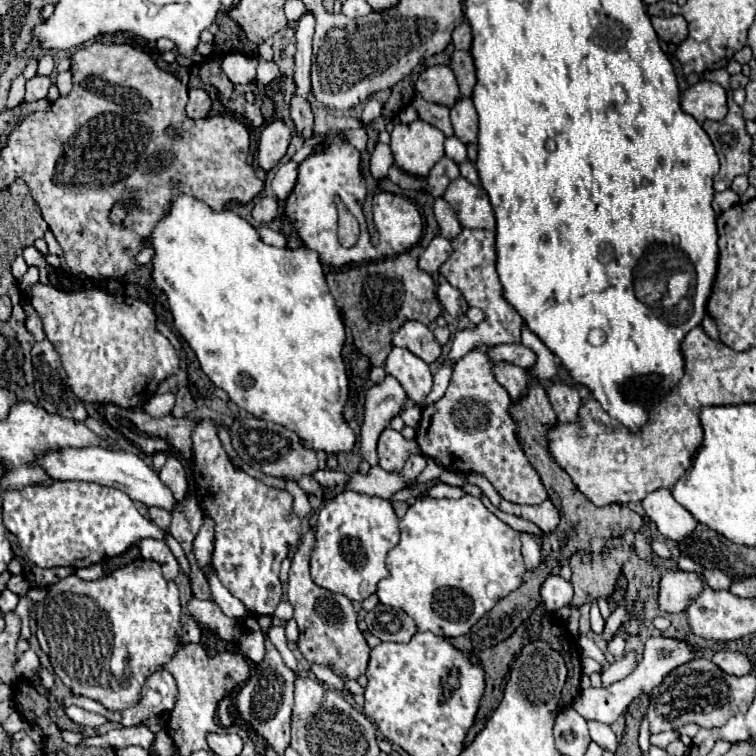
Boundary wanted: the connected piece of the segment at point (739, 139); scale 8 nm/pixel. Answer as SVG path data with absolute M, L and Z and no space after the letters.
M730 98L728 102L728 114L720 122L706 120L702 124L706 134L710 136L716 154L720 158L720 180L714 180L714 190L722 192L730 188L732 180L740 174L748 174L752 170L750 166L750 146L752 138L746 134L746 120L742 116L742 108L736 106Z

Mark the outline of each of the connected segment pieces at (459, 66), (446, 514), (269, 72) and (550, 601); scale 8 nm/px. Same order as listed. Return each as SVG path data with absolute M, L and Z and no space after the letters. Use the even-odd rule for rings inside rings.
M456 50L452 54L452 60L450 60L450 68L458 80L458 86L460 86L460 94L464 98L470 98L472 96L472 88L476 84L476 74L474 74L474 62L472 62L472 56L470 52L466 50Z
M464 494L456 500L434 500L430 496L418 498L400 520L400 542L388 552L386 568L390 576L380 580L376 590L380 602L384 606L402 608L416 622L420 632L430 630L436 636L444 638L456 638L466 634L486 612L494 608L500 598L504 598L522 584L522 576L526 572L520 554L518 532L498 520L480 502L480 498L474 498L470 494ZM490 584L496 584L496 596L488 592Z
M260 62L260 64L258 64L256 80L258 80L260 84L270 84L272 80L276 80L276 78L280 78L280 76L282 76L282 72L280 72L280 68L278 68L274 62Z
M550 574L546 578L546 582L542 584L542 588L540 588L540 596L542 596L544 604L546 604L546 610L556 612L556 610L572 604L574 590L572 590L572 584L568 580Z

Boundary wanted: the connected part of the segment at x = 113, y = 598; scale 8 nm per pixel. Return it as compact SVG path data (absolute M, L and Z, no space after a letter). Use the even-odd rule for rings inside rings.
M138 558L132 564L114 570L106 578L92 582L84 582L72 574L48 590L42 608L36 612L36 624L40 648L48 654L54 674L74 694L92 698L112 712L120 712L124 708L132 708L132 704L140 700L140 692L148 676L162 670L172 658L172 652L176 652L176 632L180 628L178 586L164 578L160 564L144 558Z

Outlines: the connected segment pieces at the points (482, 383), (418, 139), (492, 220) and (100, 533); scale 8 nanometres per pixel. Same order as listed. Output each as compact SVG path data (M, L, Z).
M522 342L500 344L490 352L472 350L454 366L446 394L428 408L422 408L422 420L416 430L416 442L424 456L436 458L446 470L478 472L490 480L502 498L514 504L542 504L548 494L526 460L516 440L516 424L508 414L510 396L492 376L492 360L512 362L528 368L536 364L536 354Z
M422 120L396 124L390 134L394 164L412 176L426 178L434 164L444 156L444 134Z
M460 176L452 180L444 192L444 200L454 208L462 226L480 230L496 228L496 216L488 194L482 188L470 184L466 178Z
M54 482L54 484L30 484L20 490L6 490L4 498L4 526L18 538L22 552L40 568L54 566L72 566L84 568L96 562L114 558L126 552L132 544L142 538L160 538L164 540L164 530L144 518L134 506L132 498L122 490L108 488L94 482Z

